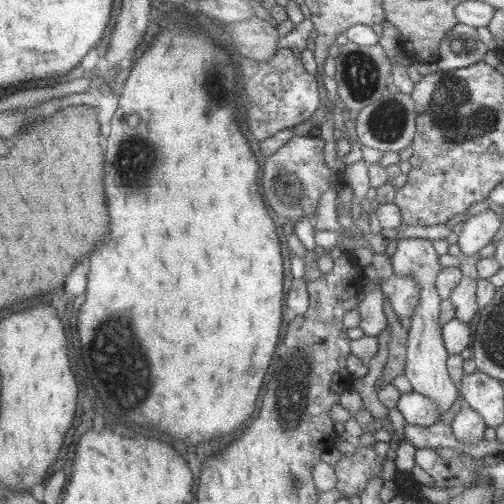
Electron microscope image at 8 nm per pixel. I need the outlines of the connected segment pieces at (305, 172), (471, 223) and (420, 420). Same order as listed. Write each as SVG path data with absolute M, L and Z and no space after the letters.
M309 132L303 136L293 135L273 154L266 157L263 171L258 177L258 190L265 206L271 207L271 212L276 212L280 220L289 220L295 225L300 218L311 217L317 212L316 208L322 192L331 189L337 193L345 184L343 176L336 178L326 165L324 144L325 141L320 135L310 135Z
M485 210L475 216L469 216L461 223L456 244L459 246L460 259L479 252L483 246L490 244L491 238L499 228L501 214L497 215L491 210Z
M416 392L401 393L395 406L407 425L429 427L439 421L437 405Z

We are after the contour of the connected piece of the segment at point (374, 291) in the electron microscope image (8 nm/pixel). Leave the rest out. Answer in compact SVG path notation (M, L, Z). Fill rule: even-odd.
M367 282L363 288L364 299L356 308L359 314L358 327L365 336L376 337L386 326L385 317L381 309L383 296L378 284Z

